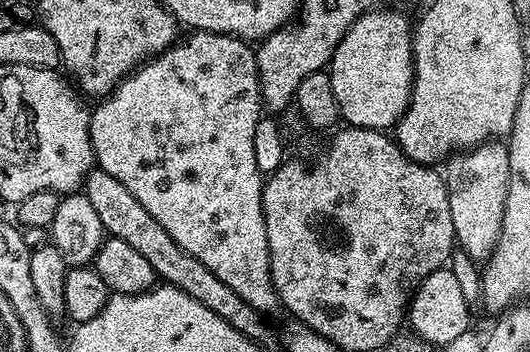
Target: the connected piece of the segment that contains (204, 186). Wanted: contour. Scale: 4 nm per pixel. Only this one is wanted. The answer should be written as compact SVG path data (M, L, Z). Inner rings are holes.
M193 31L188 34L190 37L178 40L170 49L154 57L153 60L145 62L139 69L133 70L128 77L117 84L117 88L108 97L96 102L97 110L92 110L89 119L89 134L93 144L93 156L96 164L107 175L115 175L139 203L187 251L187 255L195 255L211 275L223 279L239 299L251 303L261 313L272 315L276 309L282 308L279 295L275 291L275 283L271 279L269 270L269 244L267 243L267 227L265 226L265 216L261 210L261 186L263 184L263 174L255 163L255 137L256 127L263 118L263 106L261 104L261 88L259 87L259 75L257 74L257 55L254 46L250 42L242 41L239 37L233 37L229 33L206 33L204 31Z

